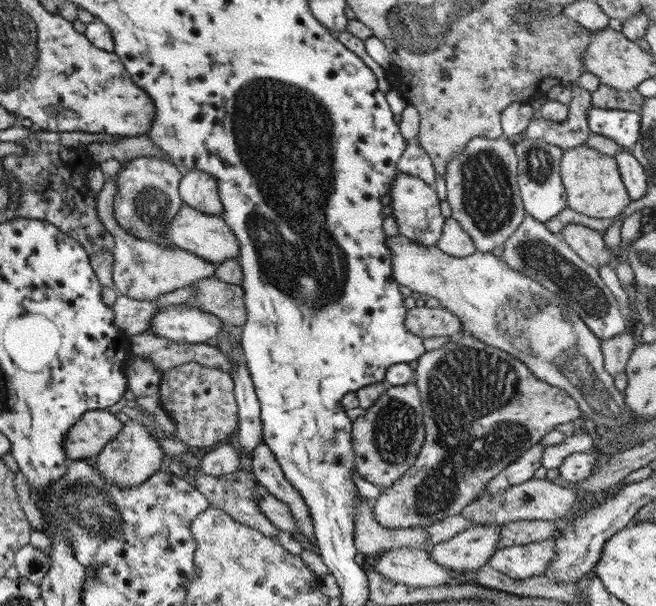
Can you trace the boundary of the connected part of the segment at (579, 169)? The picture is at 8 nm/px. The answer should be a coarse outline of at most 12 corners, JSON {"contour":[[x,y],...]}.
{"contour":[[564,149],[567,206],[621,217],[631,198],[617,160]]}

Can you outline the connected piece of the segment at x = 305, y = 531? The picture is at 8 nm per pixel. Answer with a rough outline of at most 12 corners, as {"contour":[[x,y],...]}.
{"contour":[[258,444],[259,484],[290,509],[301,539],[316,550],[310,511],[271,447]]}

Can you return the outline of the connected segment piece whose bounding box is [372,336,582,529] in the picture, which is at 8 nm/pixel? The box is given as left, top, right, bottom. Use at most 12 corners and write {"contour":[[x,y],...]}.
{"contour":[[472,336],[426,351],[426,437],[372,504],[388,529],[460,515],[555,426],[565,390]]}

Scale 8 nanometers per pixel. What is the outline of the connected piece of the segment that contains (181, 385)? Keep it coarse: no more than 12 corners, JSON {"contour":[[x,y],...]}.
{"contour":[[191,361],[161,374],[161,407],[191,448],[238,427],[231,374]]}

